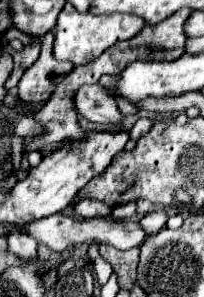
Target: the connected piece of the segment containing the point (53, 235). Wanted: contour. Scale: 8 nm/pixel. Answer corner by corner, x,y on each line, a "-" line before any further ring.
54,214
40,222
32,222
32,226
26,226
26,230
42,244
46,244
54,252
64,252
66,248
72,248
76,244
112,244
118,250
130,250
134,246
140,246
148,232
132,220
110,220
110,218
92,218
92,220
74,220
68,214

